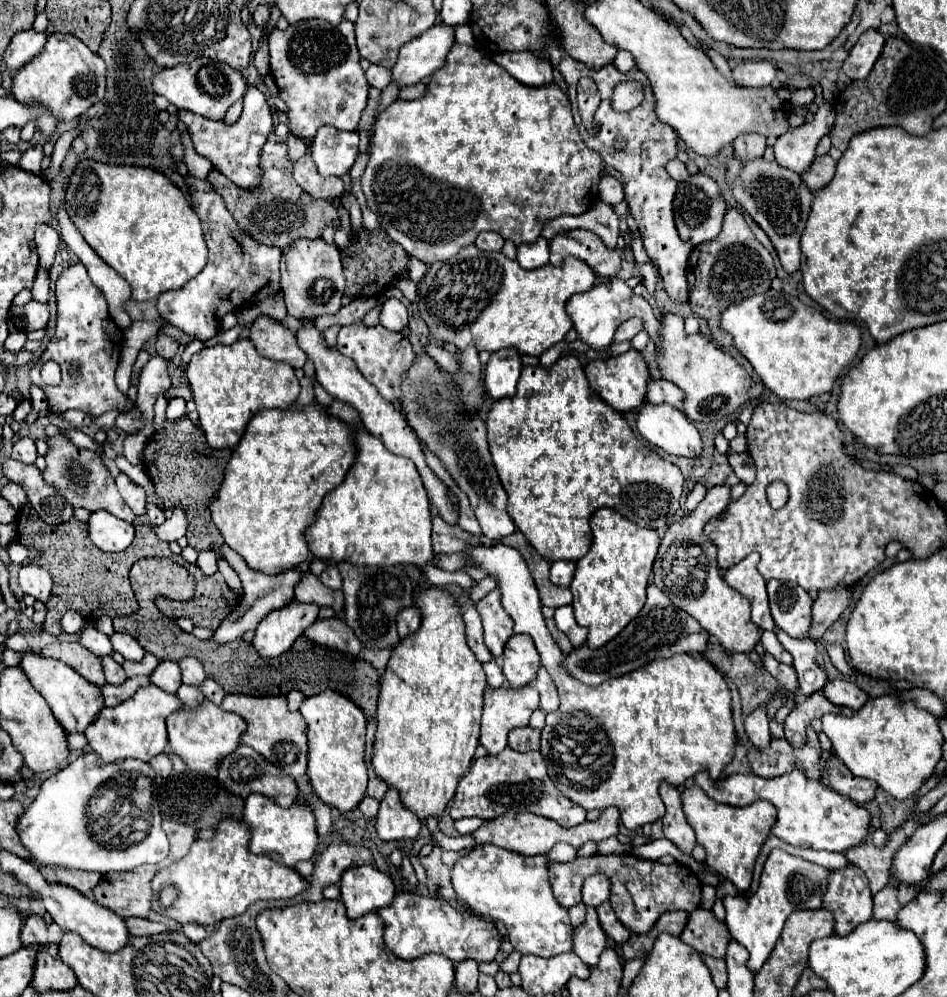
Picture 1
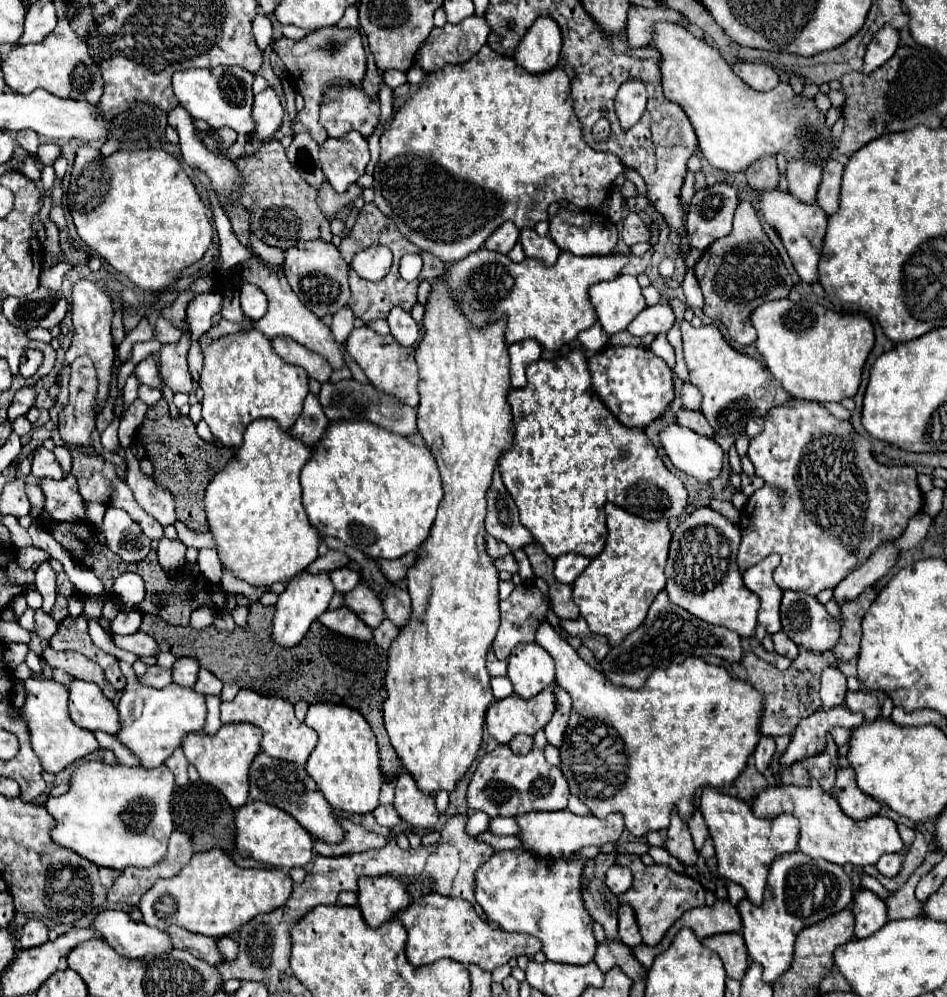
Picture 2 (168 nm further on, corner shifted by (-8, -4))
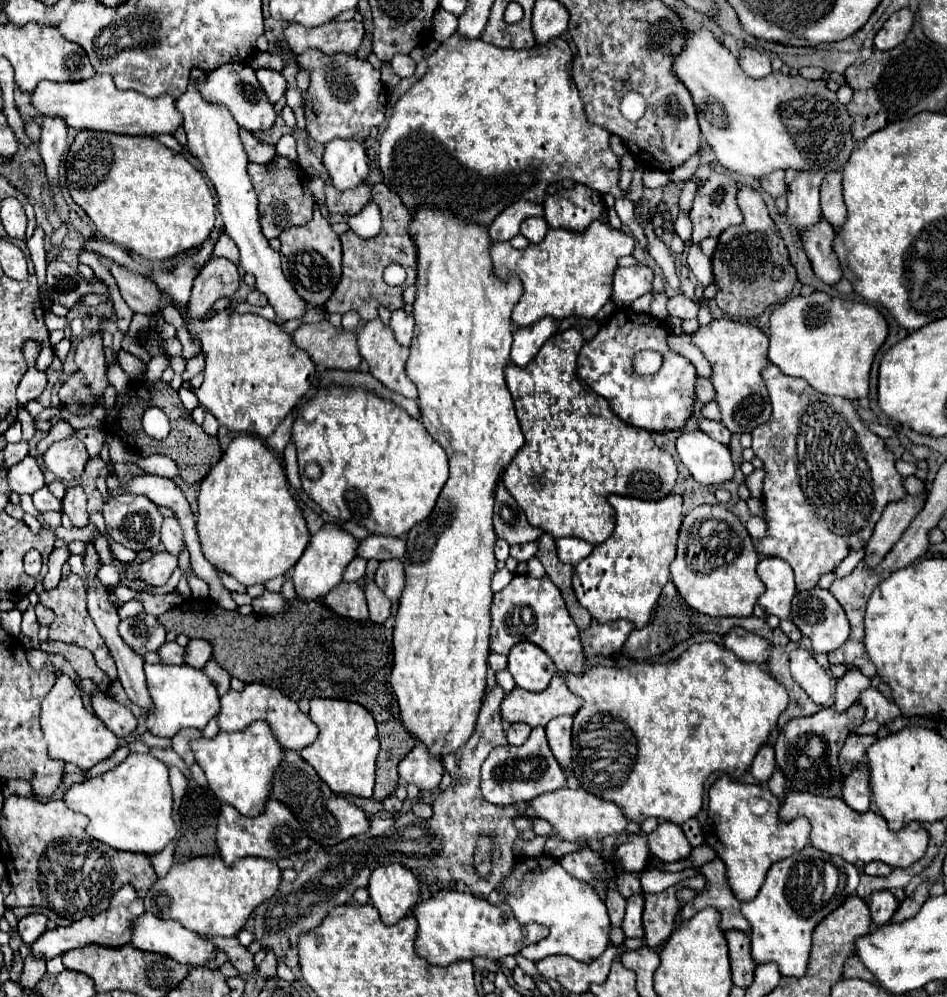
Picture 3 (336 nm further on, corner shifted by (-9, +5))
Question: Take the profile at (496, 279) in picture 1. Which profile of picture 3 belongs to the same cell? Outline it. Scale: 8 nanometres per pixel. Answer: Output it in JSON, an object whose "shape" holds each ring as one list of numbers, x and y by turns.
{"shape":[[592,225,588,233,568,233,566,229,550,229,542,243,530,245,522,251,510,243,492,243,490,257,496,277,518,277,524,285,524,295,512,313,516,327,530,327,536,321,550,317,562,321,570,315,596,317,596,313,608,303,608,277,618,267,618,259,632,255,636,239,612,229,610,225]]}

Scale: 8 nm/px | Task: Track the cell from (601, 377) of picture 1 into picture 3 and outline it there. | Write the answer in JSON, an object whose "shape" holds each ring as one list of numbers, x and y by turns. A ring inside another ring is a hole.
{"shape":[[630,309,614,311,612,317,600,327,598,335,582,347,578,357,578,375,588,387,608,401,610,409,622,421,648,431,678,429,692,415,696,369,686,357,668,349,666,337,668,327,656,317],[644,349,658,351,664,357,664,363,656,375,638,375,634,371,634,357]]}

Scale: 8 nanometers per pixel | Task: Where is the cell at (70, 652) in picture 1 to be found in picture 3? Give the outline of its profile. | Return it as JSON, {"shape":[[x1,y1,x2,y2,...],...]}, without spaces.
{"shape":[[44,641,44,643,40,643,40,649,66,657,80,679,94,681,102,691,106,691,110,687,108,675,98,669,98,665,96,665,96,661,94,661,94,657,92,657,92,653,88,649,68,645,68,643,58,643,58,641]]}

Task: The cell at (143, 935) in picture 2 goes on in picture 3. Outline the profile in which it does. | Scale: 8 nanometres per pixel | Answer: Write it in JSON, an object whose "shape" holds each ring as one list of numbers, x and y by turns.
{"shape":[[144,913,140,915,134,923,132,923,132,947,142,949,142,951,154,951,154,953,162,953,168,957,174,957,176,961,182,963,192,963,192,965,202,965,204,961,212,959,216,953,216,947,204,939,198,937,198,933,192,933,188,929,184,929,180,923,176,921,164,921,152,913]]}

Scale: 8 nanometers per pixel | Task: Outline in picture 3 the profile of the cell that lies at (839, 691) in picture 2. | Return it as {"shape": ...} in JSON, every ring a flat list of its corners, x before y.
{"shape":[[850,669,846,677,838,679,836,683,836,711,844,711,858,701,858,695,870,687,870,679,862,675,858,669]]}

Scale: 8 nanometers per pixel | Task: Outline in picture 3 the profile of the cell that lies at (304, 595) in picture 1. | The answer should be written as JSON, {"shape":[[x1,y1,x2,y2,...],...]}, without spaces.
{"shape":[[374,583,364,585,364,595,366,595,368,609,370,609,370,621,372,623,384,623,390,617,388,597]]}

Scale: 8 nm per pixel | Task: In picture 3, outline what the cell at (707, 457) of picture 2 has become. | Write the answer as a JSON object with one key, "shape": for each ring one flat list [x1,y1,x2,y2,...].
{"shape":[[682,431,676,439,676,451,680,461,692,473,698,483,718,485,730,481,734,465,730,451,720,441,708,437,704,431]]}

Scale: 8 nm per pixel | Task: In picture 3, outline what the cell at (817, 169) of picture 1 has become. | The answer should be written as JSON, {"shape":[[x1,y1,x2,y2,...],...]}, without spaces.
{"shape":[[842,171,826,173,820,189,820,199,822,217,834,227,840,227,846,217,846,205,842,201]]}

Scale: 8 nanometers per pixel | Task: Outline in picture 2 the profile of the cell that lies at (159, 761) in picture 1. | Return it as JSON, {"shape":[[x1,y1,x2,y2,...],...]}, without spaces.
{"shape":[[177,748,177,750,165,760,165,764,167,764,167,768,175,774,175,784,177,784,177,786,189,784,189,776,187,776,187,766,189,766,189,762,187,762,187,758,185,758,185,754,183,754,181,748]]}

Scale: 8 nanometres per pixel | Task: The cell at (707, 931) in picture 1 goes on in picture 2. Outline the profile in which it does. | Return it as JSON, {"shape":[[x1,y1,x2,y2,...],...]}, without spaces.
{"shape":[[739,932,715,934,711,938,705,938,703,944,721,956,729,978,735,980,743,978,743,974,747,972,747,948]]}

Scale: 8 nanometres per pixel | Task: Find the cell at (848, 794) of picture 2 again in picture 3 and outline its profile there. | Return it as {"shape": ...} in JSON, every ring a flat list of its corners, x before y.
{"shape":[[856,763,850,775,842,783,842,797,846,805,854,811,864,813,870,807,870,793,868,793,868,767,864,763]]}

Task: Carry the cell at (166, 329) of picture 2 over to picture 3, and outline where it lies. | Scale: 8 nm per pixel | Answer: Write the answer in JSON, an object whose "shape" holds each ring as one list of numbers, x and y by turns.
{"shape":[[118,263,110,265,110,273,118,283,120,295,134,313,144,313,144,315,160,313,162,293,158,291,156,283,148,281,142,275,134,275,126,267,120,267]]}

